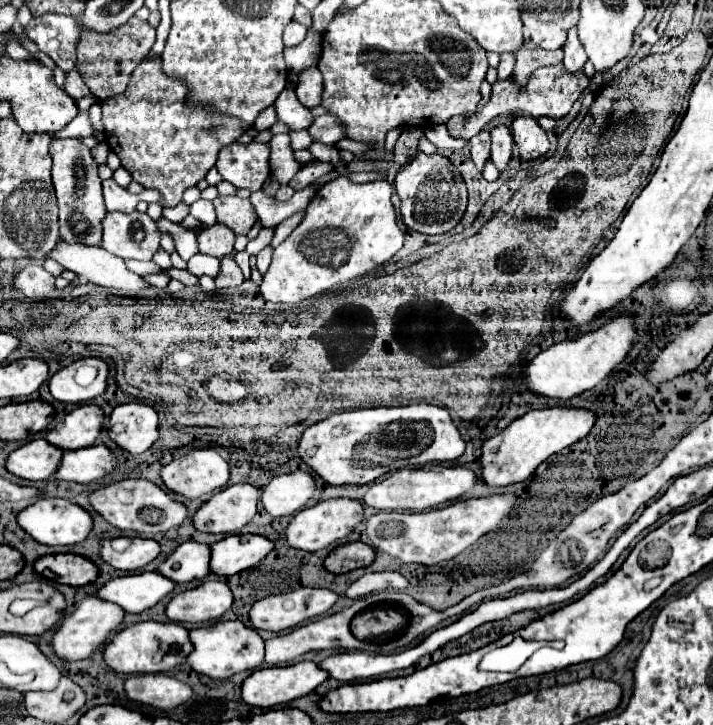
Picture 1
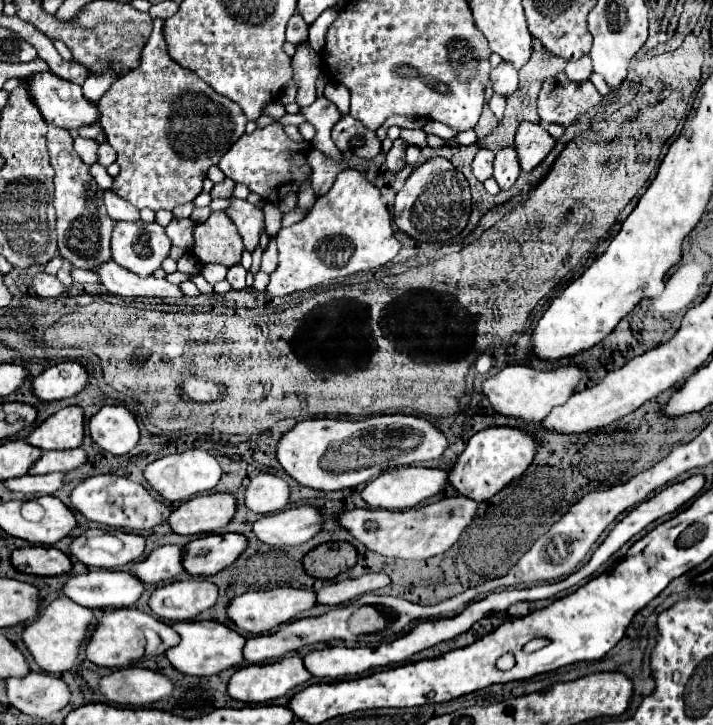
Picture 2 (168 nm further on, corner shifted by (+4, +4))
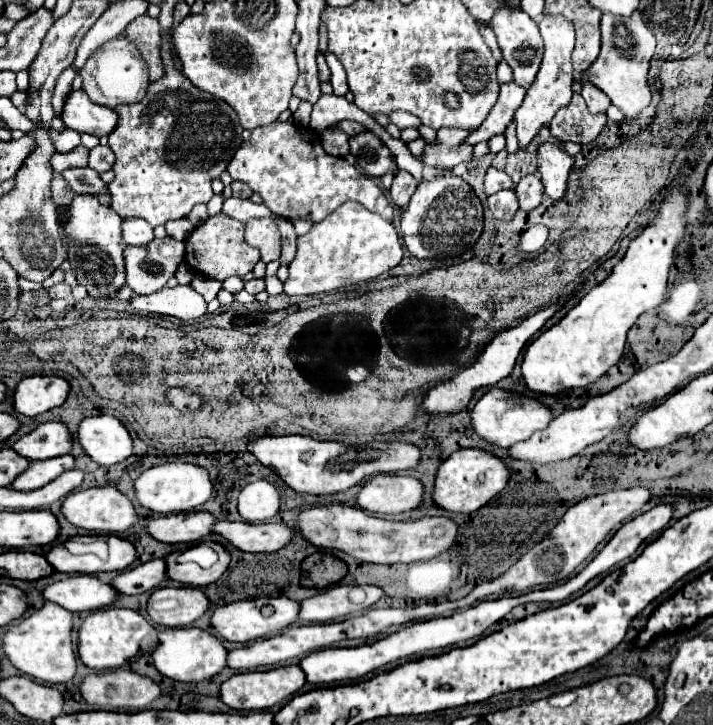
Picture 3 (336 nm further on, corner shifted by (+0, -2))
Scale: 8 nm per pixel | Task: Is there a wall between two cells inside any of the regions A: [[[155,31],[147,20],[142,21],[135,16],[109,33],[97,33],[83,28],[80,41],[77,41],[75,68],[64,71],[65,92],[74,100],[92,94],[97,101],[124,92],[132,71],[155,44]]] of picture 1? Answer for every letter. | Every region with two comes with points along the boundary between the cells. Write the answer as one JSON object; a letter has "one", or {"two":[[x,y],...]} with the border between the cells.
{"A":{"two":[[75,68],[81,74],[84,83],[91,93]]}}

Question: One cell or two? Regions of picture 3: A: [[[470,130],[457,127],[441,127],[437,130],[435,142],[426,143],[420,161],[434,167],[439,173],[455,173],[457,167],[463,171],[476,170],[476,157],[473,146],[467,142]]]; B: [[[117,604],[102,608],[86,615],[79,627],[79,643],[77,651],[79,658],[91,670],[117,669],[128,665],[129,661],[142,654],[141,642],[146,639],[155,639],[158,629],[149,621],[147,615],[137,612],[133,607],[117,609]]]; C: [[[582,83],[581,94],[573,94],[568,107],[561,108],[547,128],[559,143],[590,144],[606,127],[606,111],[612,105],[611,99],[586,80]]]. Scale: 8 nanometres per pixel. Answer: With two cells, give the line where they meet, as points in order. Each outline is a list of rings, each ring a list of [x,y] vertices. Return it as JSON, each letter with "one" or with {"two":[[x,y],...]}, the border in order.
{"A":"one","B":"one","C":{"two":[[581,94],[585,105],[591,113],[605,114]]}}

